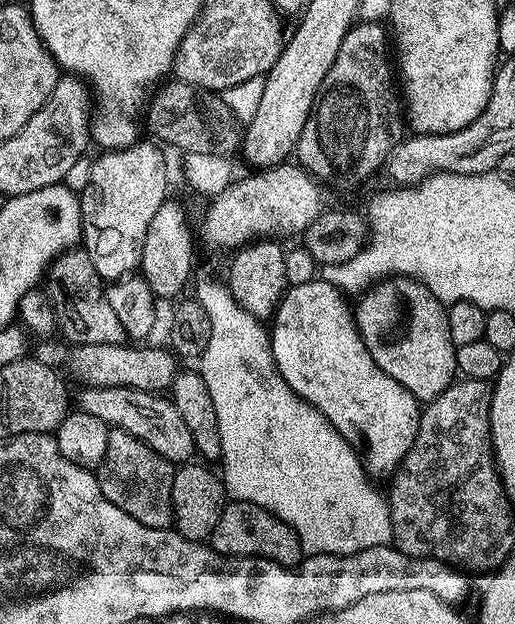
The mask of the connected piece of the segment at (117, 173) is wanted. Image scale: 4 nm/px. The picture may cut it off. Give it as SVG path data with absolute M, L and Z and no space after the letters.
M136 141L119 151L104 150L100 154L103 156L91 163L87 183L79 195L79 208L83 214L81 247L89 253L104 281L124 278L139 267L149 221L153 221L157 209L169 199L164 148L155 141L143 142Z

